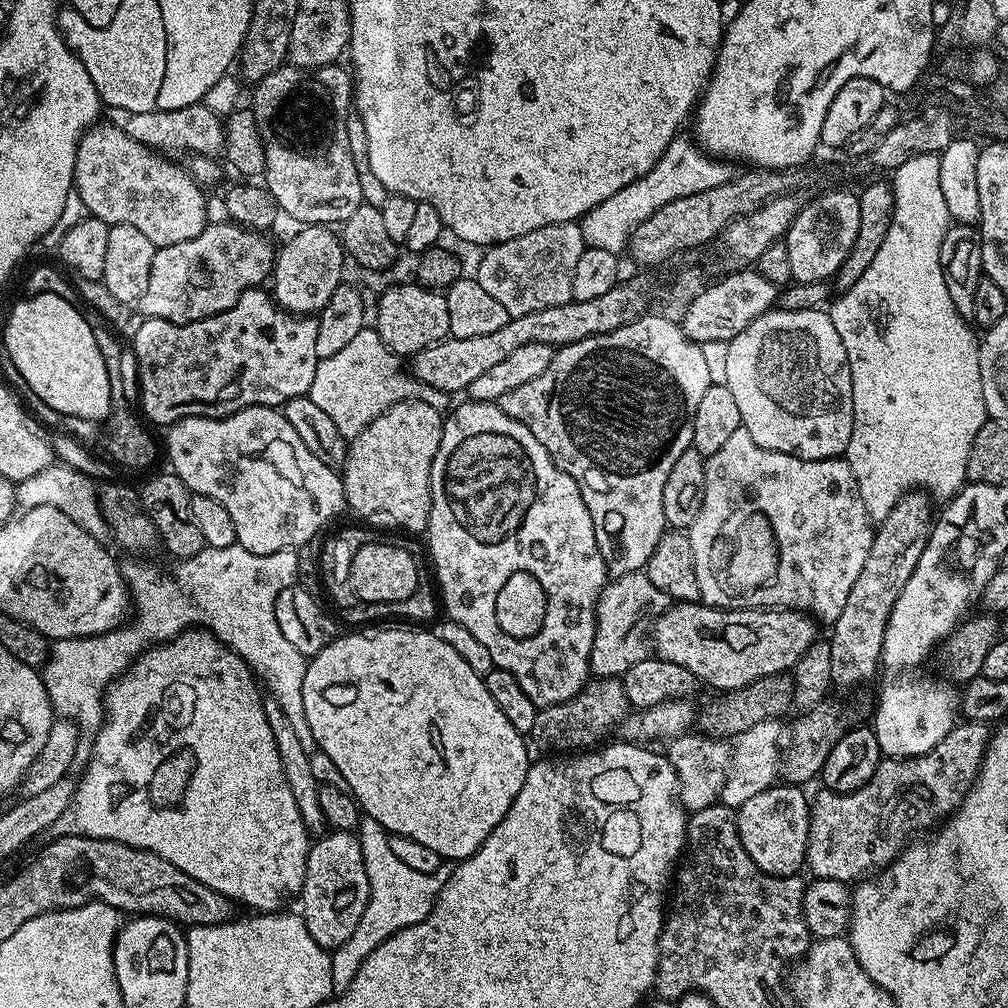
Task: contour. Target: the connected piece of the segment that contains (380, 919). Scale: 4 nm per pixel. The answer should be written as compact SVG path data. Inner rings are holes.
M364 816L358 824L358 835L362 846L362 862L366 862L366 878L370 878L370 898L366 902L366 910L362 914L362 922L358 922L354 934L346 938L346 942L331 953L333 986L337 993L342 993L352 985L362 962L386 938L398 934L403 928L422 922L432 912L436 899L440 896L442 886L452 877L453 865L442 862L434 874L421 874L420 871L406 866L390 851L390 833L374 818Z

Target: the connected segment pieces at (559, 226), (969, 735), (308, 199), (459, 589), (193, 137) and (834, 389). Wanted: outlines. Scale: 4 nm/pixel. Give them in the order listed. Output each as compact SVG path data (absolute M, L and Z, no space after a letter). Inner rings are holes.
M558 222L550 226L542 226L538 230L530 230L530 234L522 234L518 238L510 238L510 242L491 245L488 252L480 260L474 272L474 278L482 286L482 290L492 295L506 309L508 317L534 314L534 310L546 310L550 306L569 304L574 290L574 270L585 250L582 230L576 222Z
M960 722L957 723L955 728L952 728L950 730L950 734L946 734L946 738L942 738L942 742L938 742L938 746L934 750L930 750L926 754L922 754L921 756L902 756L899 758L881 759L880 765L878 766L878 770L874 770L874 778L870 778L870 782L866 782L866 786L862 786L858 790L854 790L853 792L829 792L827 790L820 790L820 793L818 793L816 796L816 800L814 796L814 799L811 801L810 804L810 807L812 809L812 817L810 818L810 834L808 835L808 859L806 861L807 871L809 870L812 871L813 873L811 875L815 877L815 879L817 880L842 880L845 882L856 882L859 881L861 878L867 877L869 874L875 873L877 870L883 870L887 868L888 865L891 864L892 861L895 860L896 857L899 856L900 853L903 852L904 849L908 847L913 837L915 837L917 834L924 834L927 833L929 830L935 829L937 825L947 820L948 817L951 816L953 812L955 812L956 807L959 806L959 804L964 801L964 796L970 790L970 786L973 784L973 782L975 782L978 770L982 766L982 758L984 757L984 751L988 749L989 735L990 735L990 728L989 725L987 724L978 724L975 722Z
M339 63L307 70L281 66L257 81L253 87L256 89L252 92L251 110L256 115L256 128L265 147L263 183L275 198L281 213L297 220L300 226L339 226L364 203L357 167L350 154L345 122L354 104L354 76L347 67L340 67Z
M471 399L465 403L458 405L456 409L453 407L447 413L442 438L438 446L438 454L434 458L430 474L432 505L430 506L430 522L426 533L426 552L428 556L432 555L432 564L436 567L436 580L440 583L438 596L442 601L443 611L444 608L448 611L445 612L447 619L458 622L458 626L466 626L466 630L470 630L470 634L474 634L474 638L478 638L478 642L482 642L482 646L486 646L493 665L514 674L518 686L522 686L522 690L526 690L530 702L534 702L536 709L549 708L574 698L584 689L585 684L590 679L592 670L590 650L594 646L594 634L596 633L596 603L605 584L610 579L608 568L604 565L604 559L598 550L598 538L594 536L594 522L590 522L590 510L586 510L586 502L582 502L578 482L574 482L574 478L570 478L570 474L563 472L550 458L546 446L542 446L542 442L538 442L538 438L534 438L534 434L530 434L530 430L526 430L526 426L522 422L510 418L510 414L502 411L499 403ZM519 572L530 574L534 578L538 578L538 582L542 582L542 590L546 594L546 602L548 603L544 625L538 630L538 634L525 640L519 640L506 634L501 617L498 615L498 605L501 603L506 582Z
M203 102L182 106L182 110L162 110L156 108L150 113L130 113L129 110L108 108L107 119L130 134L138 142L153 150L176 152L181 148L192 156L219 157L224 151L224 126L221 117L216 115Z
M815 308L763 312L738 338L728 341L726 351L722 383L734 394L734 406L742 414L742 426L758 446L803 460L834 460L847 453L854 426L850 362L846 358L846 346L842 346L842 338L838 338L838 330L834 330L827 311Z

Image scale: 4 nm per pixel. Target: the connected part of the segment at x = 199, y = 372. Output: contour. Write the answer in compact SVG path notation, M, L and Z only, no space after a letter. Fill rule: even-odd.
M263 287L246 289L230 310L198 322L175 324L169 320L145 318L142 326L138 326L138 334L130 340L130 348L132 344L136 364L140 367L139 407L142 412L144 407L143 415L153 425L163 426L199 416L221 420L223 416L254 406L279 409L290 402L290 398L308 394L310 382L314 382L314 370L320 361L314 350L317 338L315 315L288 312L276 303L273 293Z

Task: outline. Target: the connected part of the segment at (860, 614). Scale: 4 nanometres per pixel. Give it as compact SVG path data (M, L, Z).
M913 490L906 492L894 510L879 521L872 538L870 555L862 565L862 574L858 574L858 582L850 586L850 595L846 597L842 614L838 614L836 621L830 625L832 636L827 637L830 678L837 689L864 684L875 676L877 679L890 610L894 610L894 602L898 602L902 586L910 582L910 574L914 574L914 566L918 566L918 558L922 550L926 550L934 520L932 507L933 501L923 491Z

